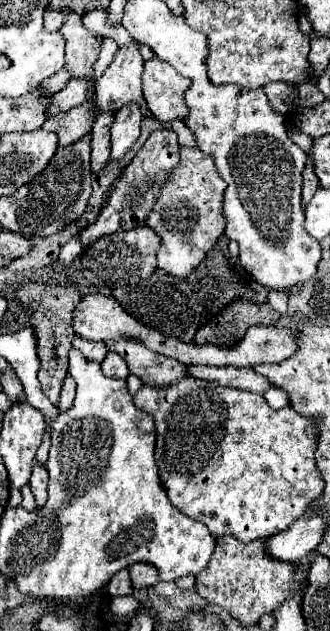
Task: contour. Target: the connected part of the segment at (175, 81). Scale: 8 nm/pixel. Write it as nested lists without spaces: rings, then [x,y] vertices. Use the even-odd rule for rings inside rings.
[[[151,58],[145,62],[143,70],[143,94],[147,100],[149,112],[159,122],[173,122],[173,120],[187,120],[187,102],[185,90],[189,90],[191,80],[177,74],[161,58]]]

